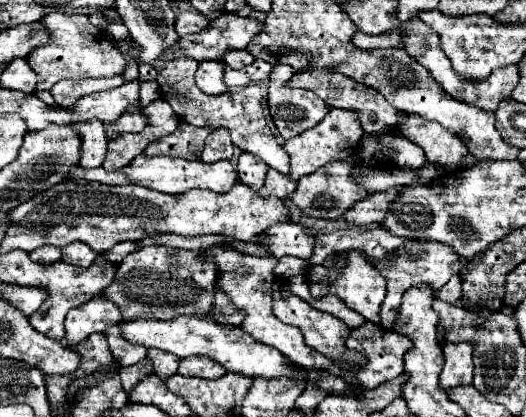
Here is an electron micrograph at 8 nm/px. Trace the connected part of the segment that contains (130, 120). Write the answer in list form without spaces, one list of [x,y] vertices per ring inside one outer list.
[[[142,107],[134,109],[136,113],[126,113],[126,117],[114,121],[114,123],[104,123],[106,125],[106,137],[114,139],[118,133],[138,133],[146,125],[146,119],[142,117]]]

